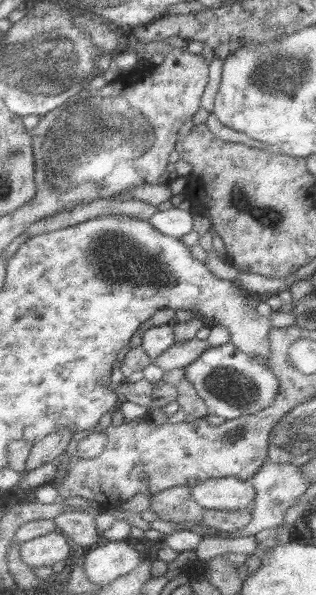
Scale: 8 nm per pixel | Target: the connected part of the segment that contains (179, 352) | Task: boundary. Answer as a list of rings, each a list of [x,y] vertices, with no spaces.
[[[195,337],[187,342],[180,342],[168,348],[163,354],[160,354],[154,363],[160,366],[166,373],[168,370],[177,370],[177,368],[185,368],[198,358],[201,358],[205,351],[211,347],[208,339],[199,339]]]

